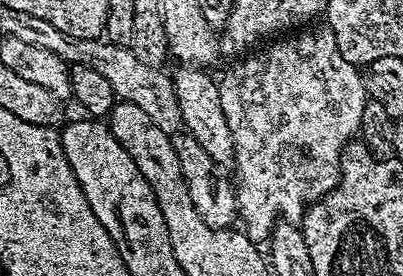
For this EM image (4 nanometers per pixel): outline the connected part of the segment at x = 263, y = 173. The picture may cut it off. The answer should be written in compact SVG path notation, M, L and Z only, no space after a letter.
M310 26L305 30L295 31L285 38L275 39L271 43L274 45L267 52L255 51L253 54L250 54L255 54L255 56L247 55L245 58L242 58L247 58L247 60L242 60L239 64L232 65L218 80L220 106L224 110L224 118L228 118L228 130L232 130L232 142L234 143L232 171L238 175L238 182L236 178L238 216L240 217L240 224L242 220L243 225L241 224L241 227L244 229L246 235L255 242L269 241L270 234L279 218L301 217L307 206L327 196L338 185L339 180L342 178L342 151L346 149L347 144L351 143L359 135L361 114L368 99L363 73L355 65L347 62L344 54L340 54L340 46L336 46L336 34L332 34L329 26L321 26L322 28L314 27Z

